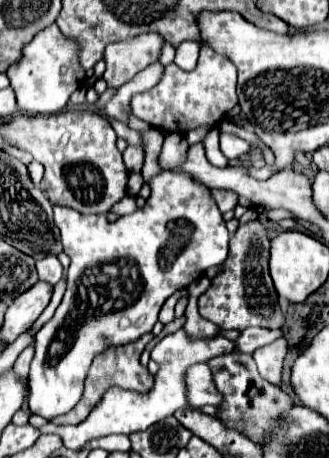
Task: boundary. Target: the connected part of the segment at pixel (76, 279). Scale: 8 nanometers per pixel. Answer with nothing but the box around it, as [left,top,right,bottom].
[28,171,230,421]

